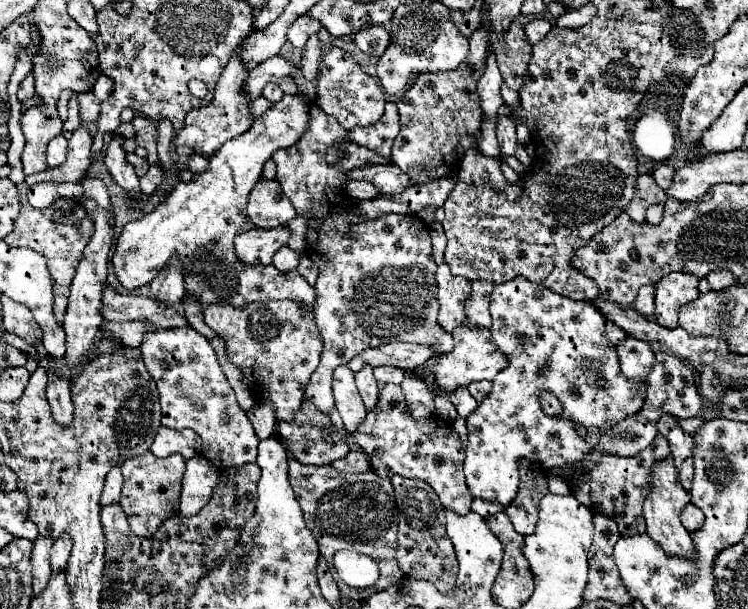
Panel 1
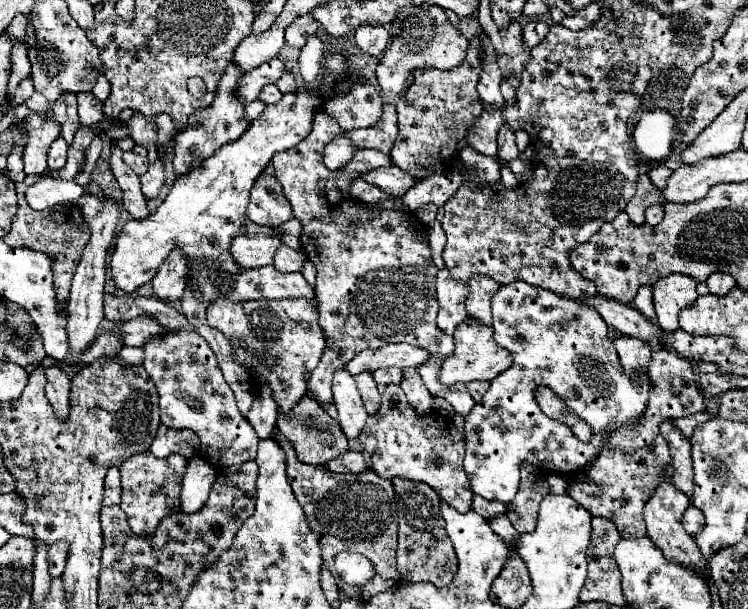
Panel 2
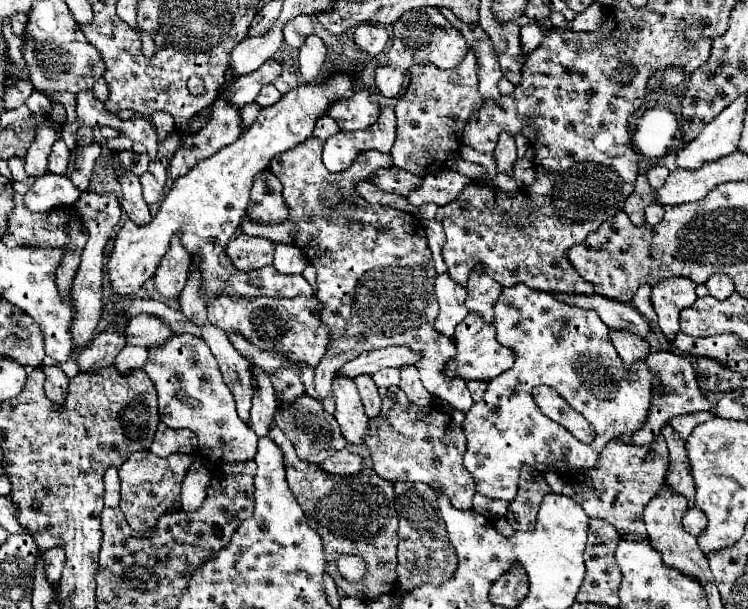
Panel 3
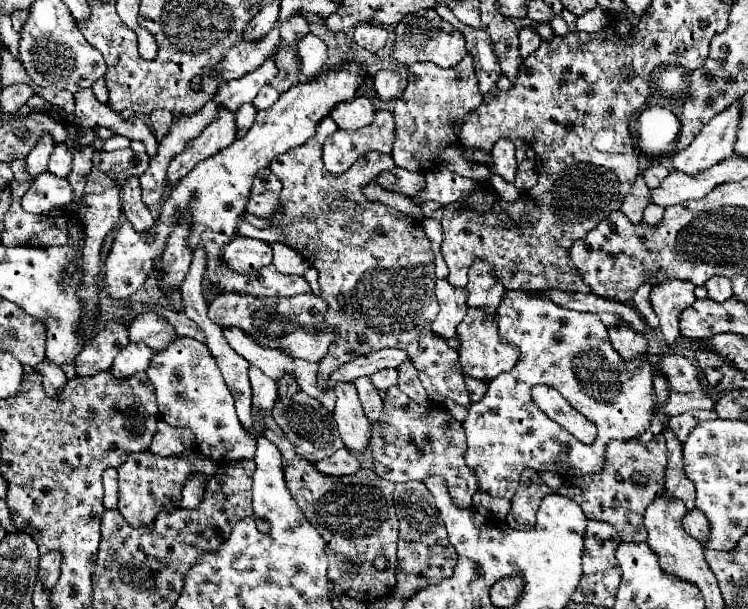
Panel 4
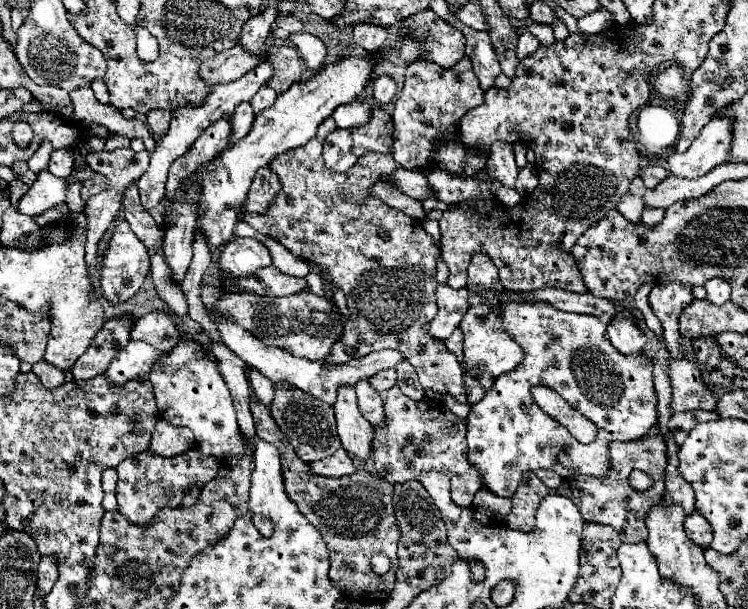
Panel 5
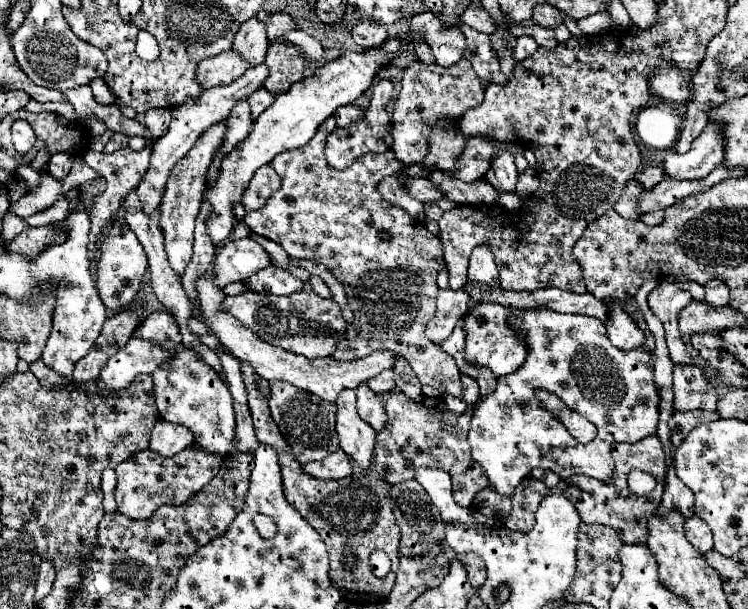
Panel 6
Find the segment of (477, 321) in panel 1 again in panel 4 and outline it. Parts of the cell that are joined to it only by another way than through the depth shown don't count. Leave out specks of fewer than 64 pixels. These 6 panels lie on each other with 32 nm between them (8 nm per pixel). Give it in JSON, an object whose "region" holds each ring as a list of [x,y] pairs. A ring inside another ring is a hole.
{"region":[[[476,262],[470,268],[466,290],[468,308],[476,308],[482,310],[486,316],[494,316],[494,306],[498,306],[500,296],[504,294],[504,286],[498,284],[494,274],[490,274],[490,266],[486,266],[486,262]],[[490,302],[494,302],[494,306]]]}

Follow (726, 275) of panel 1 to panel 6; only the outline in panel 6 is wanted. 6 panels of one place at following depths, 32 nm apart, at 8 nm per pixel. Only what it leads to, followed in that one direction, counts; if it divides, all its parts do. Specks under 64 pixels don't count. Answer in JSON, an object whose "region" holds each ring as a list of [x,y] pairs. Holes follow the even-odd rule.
{"region":[[[710,280],[706,286],[706,302],[710,304],[710,306],[716,306],[716,308],[720,308],[720,306],[724,306],[724,304],[728,304],[728,294],[730,294],[730,288],[722,282],[722,280]]]}

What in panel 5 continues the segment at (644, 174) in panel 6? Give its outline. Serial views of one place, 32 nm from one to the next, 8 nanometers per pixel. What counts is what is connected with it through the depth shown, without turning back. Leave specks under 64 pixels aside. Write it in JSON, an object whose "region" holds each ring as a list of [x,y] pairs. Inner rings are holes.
{"region":[[[648,166],[646,170],[640,172],[640,178],[644,180],[646,188],[654,188],[654,186],[658,186],[668,174],[670,174],[670,172],[668,172],[666,168],[662,168],[662,166]]]}

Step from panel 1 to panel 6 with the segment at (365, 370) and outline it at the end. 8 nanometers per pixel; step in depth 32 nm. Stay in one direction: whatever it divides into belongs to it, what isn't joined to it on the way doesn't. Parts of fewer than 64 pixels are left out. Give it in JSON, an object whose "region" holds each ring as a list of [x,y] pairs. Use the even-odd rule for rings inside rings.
{"region":[[[362,382],[356,388],[356,396],[358,396],[358,414],[378,432],[386,424],[386,412],[380,396],[374,394],[366,382]]]}

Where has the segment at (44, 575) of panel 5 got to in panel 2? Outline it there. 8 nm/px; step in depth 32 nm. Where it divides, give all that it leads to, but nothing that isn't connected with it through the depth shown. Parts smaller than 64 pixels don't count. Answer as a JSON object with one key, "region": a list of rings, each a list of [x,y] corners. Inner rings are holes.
{"region":[[[58,540],[54,546],[48,550],[48,562],[50,562],[50,576],[62,576],[62,570],[68,560],[68,542]]]}

